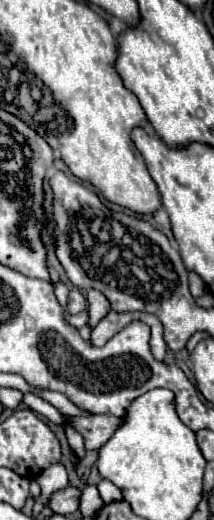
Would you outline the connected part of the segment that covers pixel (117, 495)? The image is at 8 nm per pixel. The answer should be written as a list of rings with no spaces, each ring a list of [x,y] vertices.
[[[101,480],[101,482],[97,484],[97,490],[99,490],[99,496],[103,498],[105,504],[117,502],[117,500],[123,498],[123,496],[121,496],[121,490],[119,490],[113,482],[109,482],[109,480]]]

